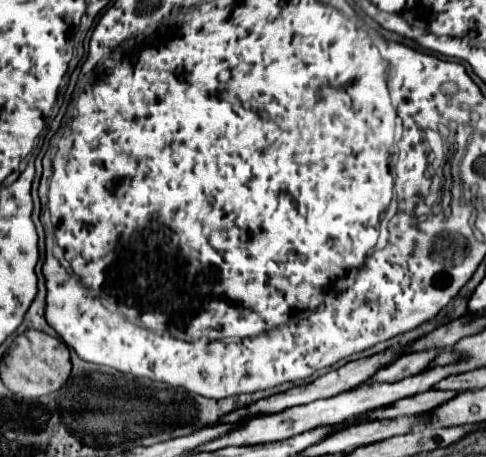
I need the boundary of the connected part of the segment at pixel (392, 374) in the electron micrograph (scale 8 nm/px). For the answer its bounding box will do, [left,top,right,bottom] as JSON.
[367,351,437,385]

